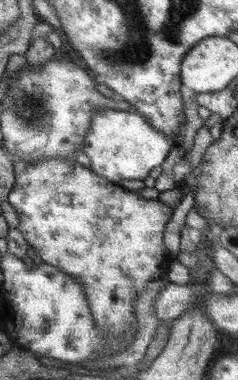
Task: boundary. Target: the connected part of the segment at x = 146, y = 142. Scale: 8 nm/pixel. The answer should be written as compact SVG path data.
M103 109L94 114L82 151L92 163L89 170L118 184L120 180L144 181L152 169L164 163L170 148L172 146L168 138L142 114L120 109Z

